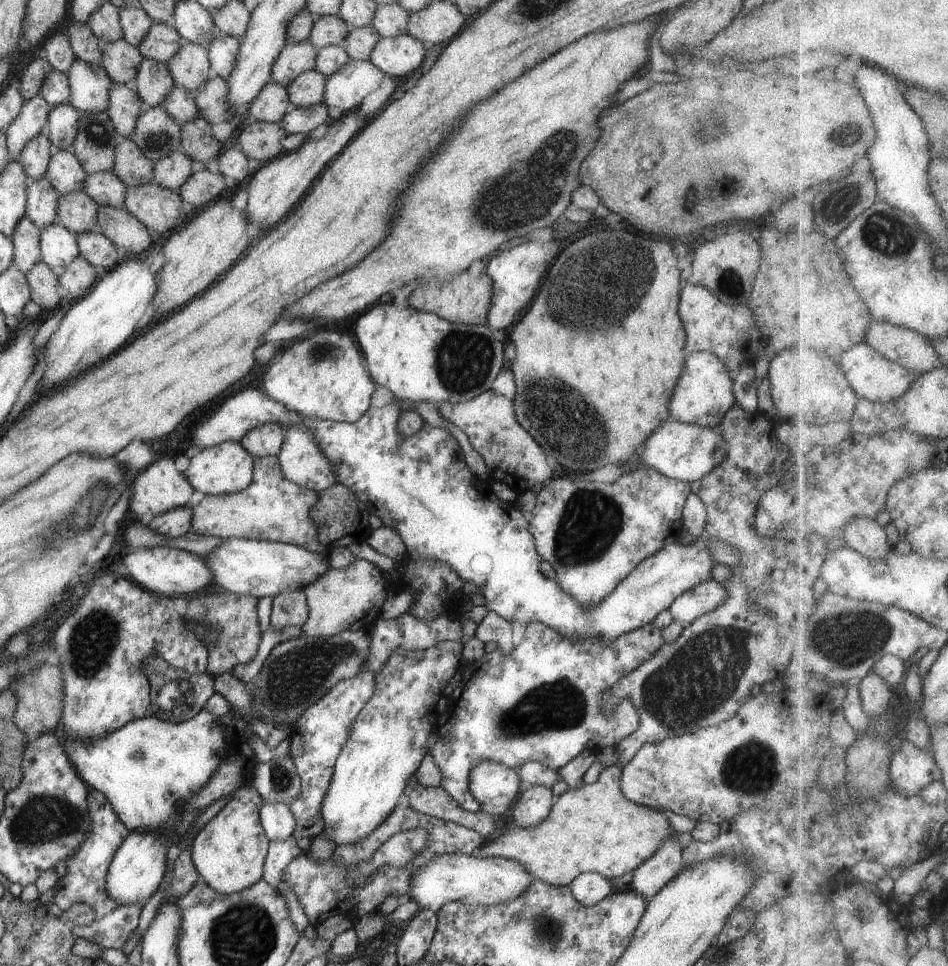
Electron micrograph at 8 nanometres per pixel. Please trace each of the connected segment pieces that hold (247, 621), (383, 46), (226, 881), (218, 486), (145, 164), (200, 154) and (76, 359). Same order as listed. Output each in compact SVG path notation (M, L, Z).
M215 587L188 601L184 618L196 621L209 630L206 644L209 656L207 672L212 676L230 673L236 664L248 663L255 657L261 641L257 603L257 598L229 593Z
M410 34L382 37L369 56L369 60L384 74L398 81L408 72L428 66L426 48L426 45Z
M250 783L244 784L196 833L190 850L193 865L201 881L216 892L229 895L251 887L263 878L263 864L270 841L258 814L263 804L258 791Z
M223 442L207 447L190 460L190 465L183 475L192 485L193 490L205 495L227 495L239 493L248 488L253 481L253 456L239 442Z
M123 137L115 148L115 153L114 174L127 187L137 187L152 182L155 164L146 158L130 137Z
M202 116L181 126L180 149L205 166L210 160L218 158L225 146L212 135L211 124Z
M124 260L108 270L84 298L70 302L58 330L45 344L37 368L42 373L40 386L44 390L60 386L64 380L82 374L96 362L118 352L118 348L134 336L136 324L150 306L156 289L156 276L142 264L142 260Z

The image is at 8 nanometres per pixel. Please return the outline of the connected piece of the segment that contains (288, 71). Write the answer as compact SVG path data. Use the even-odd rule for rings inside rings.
M308 40L287 42L272 67L271 80L287 87L299 74L315 68L319 50Z

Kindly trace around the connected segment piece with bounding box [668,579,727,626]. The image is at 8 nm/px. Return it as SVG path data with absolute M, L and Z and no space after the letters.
M710 579L683 592L669 606L668 610L672 613L674 622L687 626L699 616L707 615L716 610L721 604L724 604L726 597L725 586Z

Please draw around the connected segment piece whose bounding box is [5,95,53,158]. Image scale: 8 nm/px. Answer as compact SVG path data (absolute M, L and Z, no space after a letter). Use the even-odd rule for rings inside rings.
M40 95L27 100L18 116L6 129L7 149L18 158L27 142L46 132L46 124L53 109Z

